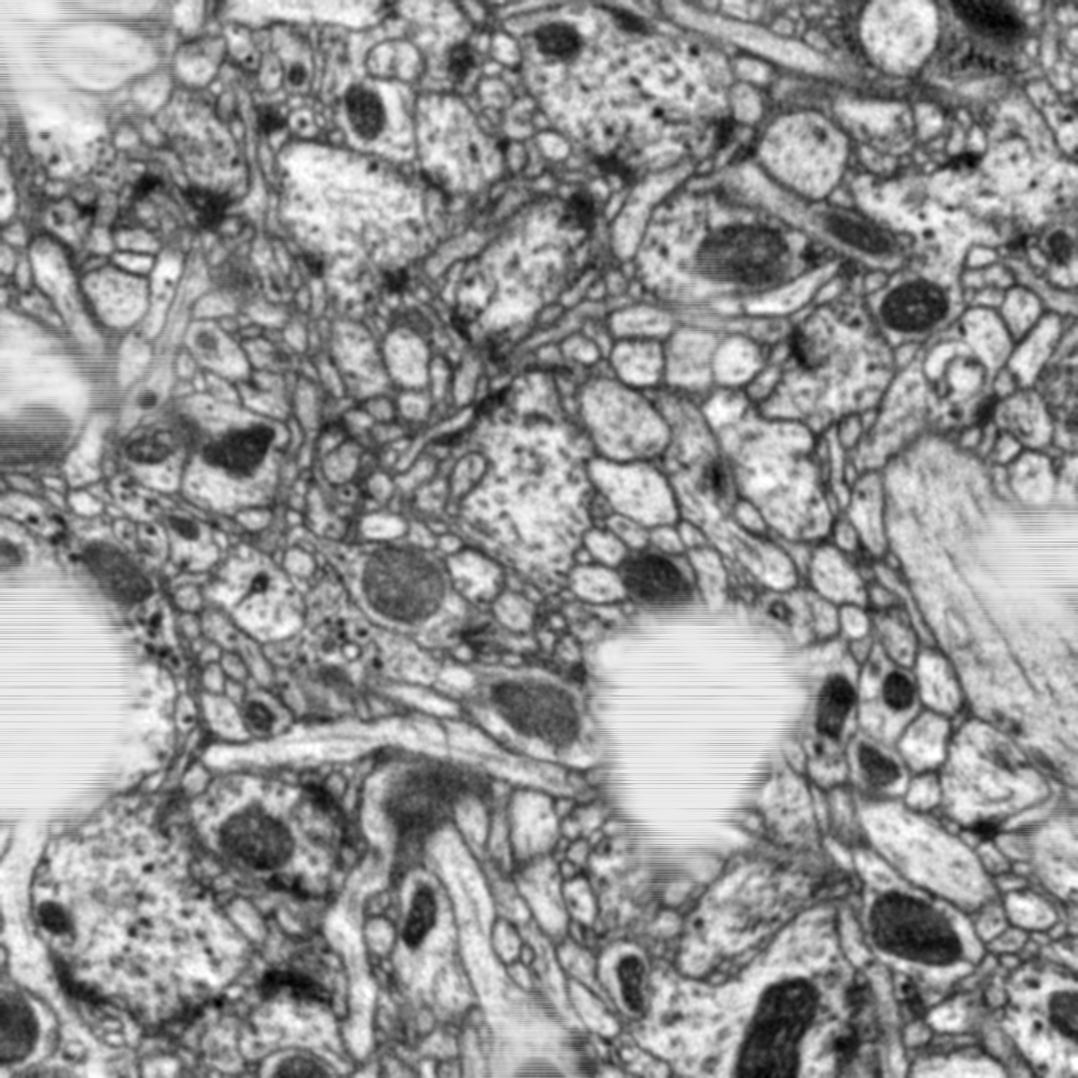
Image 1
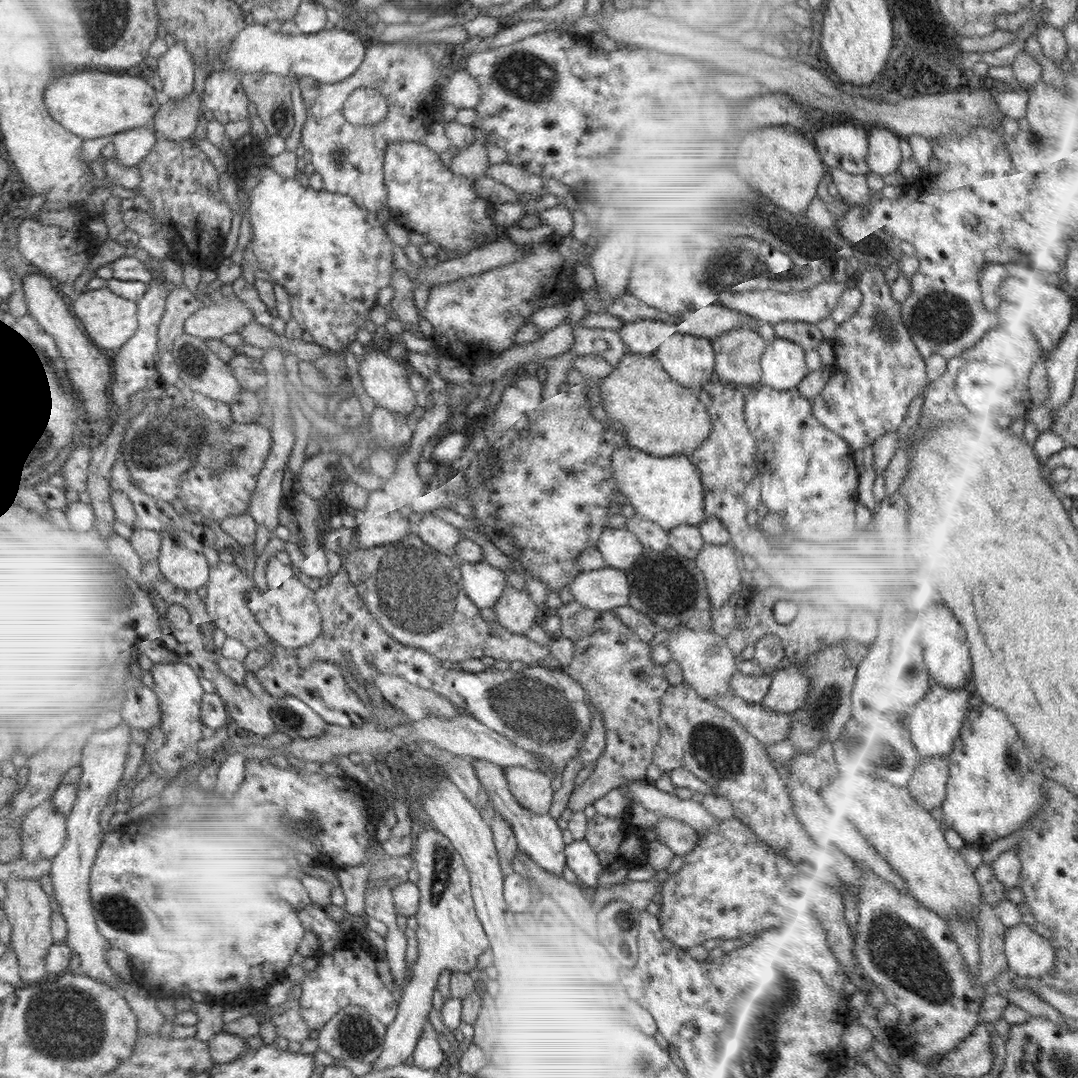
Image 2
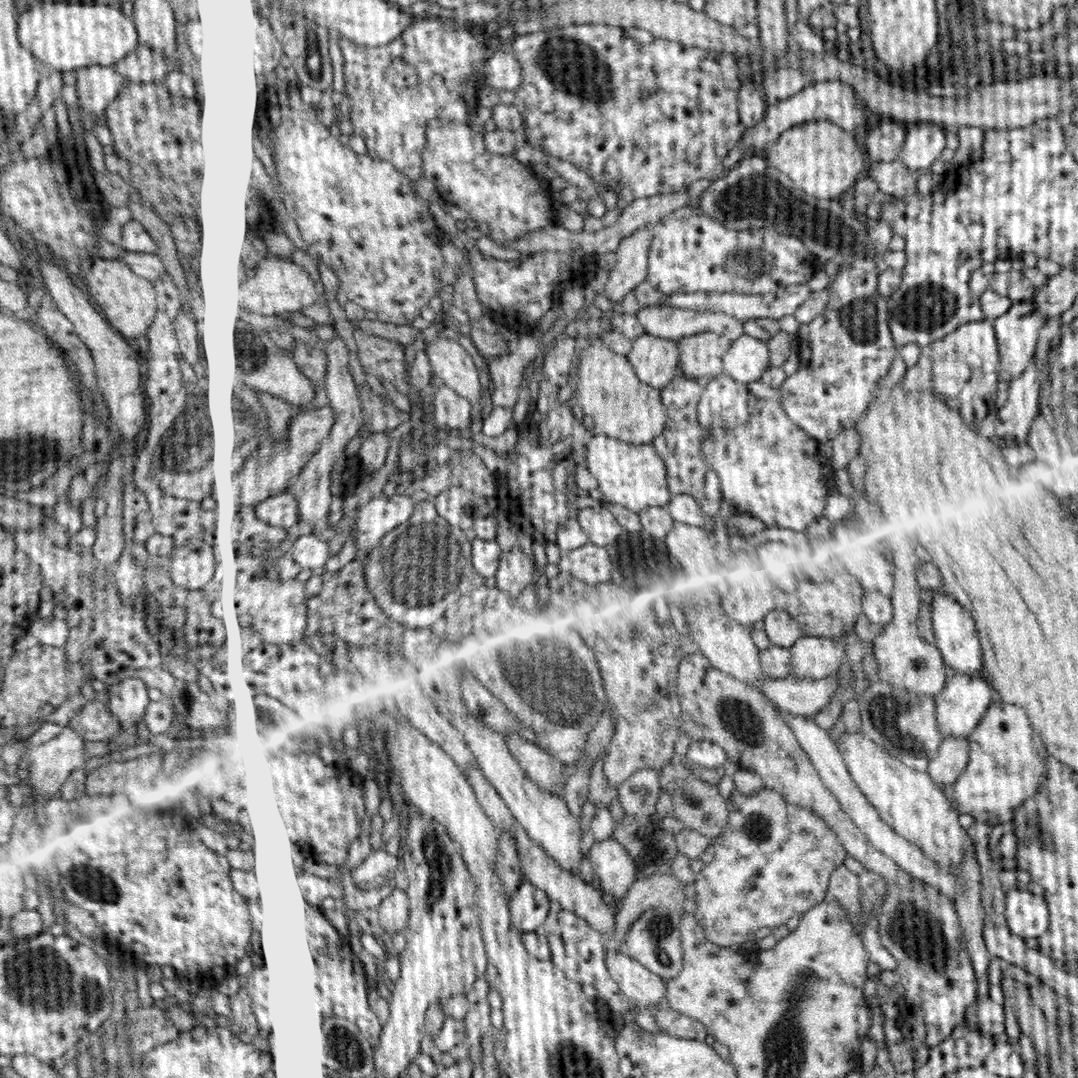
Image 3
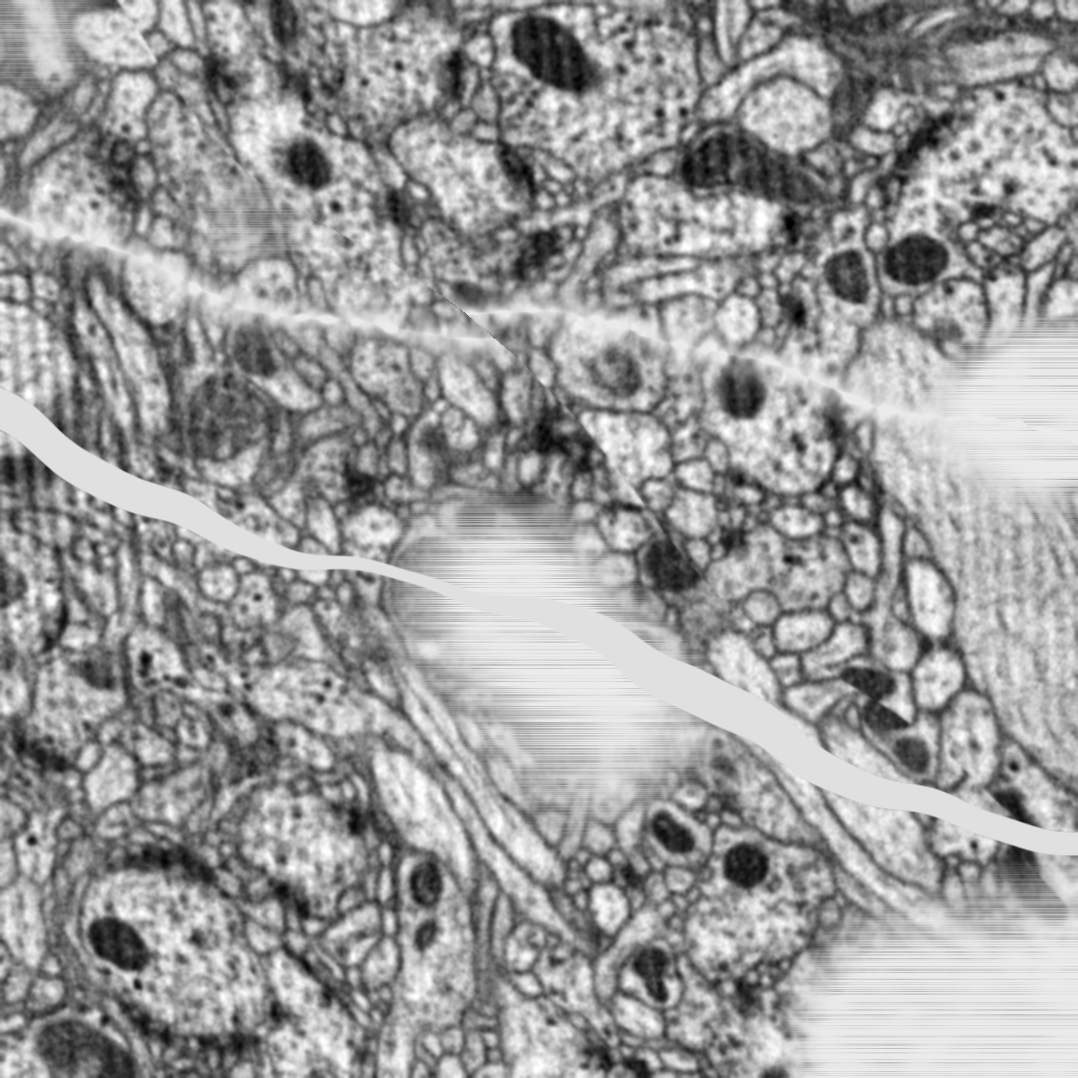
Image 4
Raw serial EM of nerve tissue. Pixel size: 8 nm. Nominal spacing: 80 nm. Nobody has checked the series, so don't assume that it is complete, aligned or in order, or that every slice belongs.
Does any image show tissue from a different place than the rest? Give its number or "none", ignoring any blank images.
none

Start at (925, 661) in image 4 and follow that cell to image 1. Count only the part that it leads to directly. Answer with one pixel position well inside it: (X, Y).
(922, 748)

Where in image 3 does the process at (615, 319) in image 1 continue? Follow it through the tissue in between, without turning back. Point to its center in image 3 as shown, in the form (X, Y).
(672, 324)

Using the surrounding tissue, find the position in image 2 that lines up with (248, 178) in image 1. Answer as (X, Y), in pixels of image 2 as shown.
(230, 216)

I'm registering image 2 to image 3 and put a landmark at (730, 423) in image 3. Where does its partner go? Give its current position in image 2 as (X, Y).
(771, 431)

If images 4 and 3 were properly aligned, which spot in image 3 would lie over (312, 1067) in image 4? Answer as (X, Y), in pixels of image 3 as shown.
(331, 1011)

